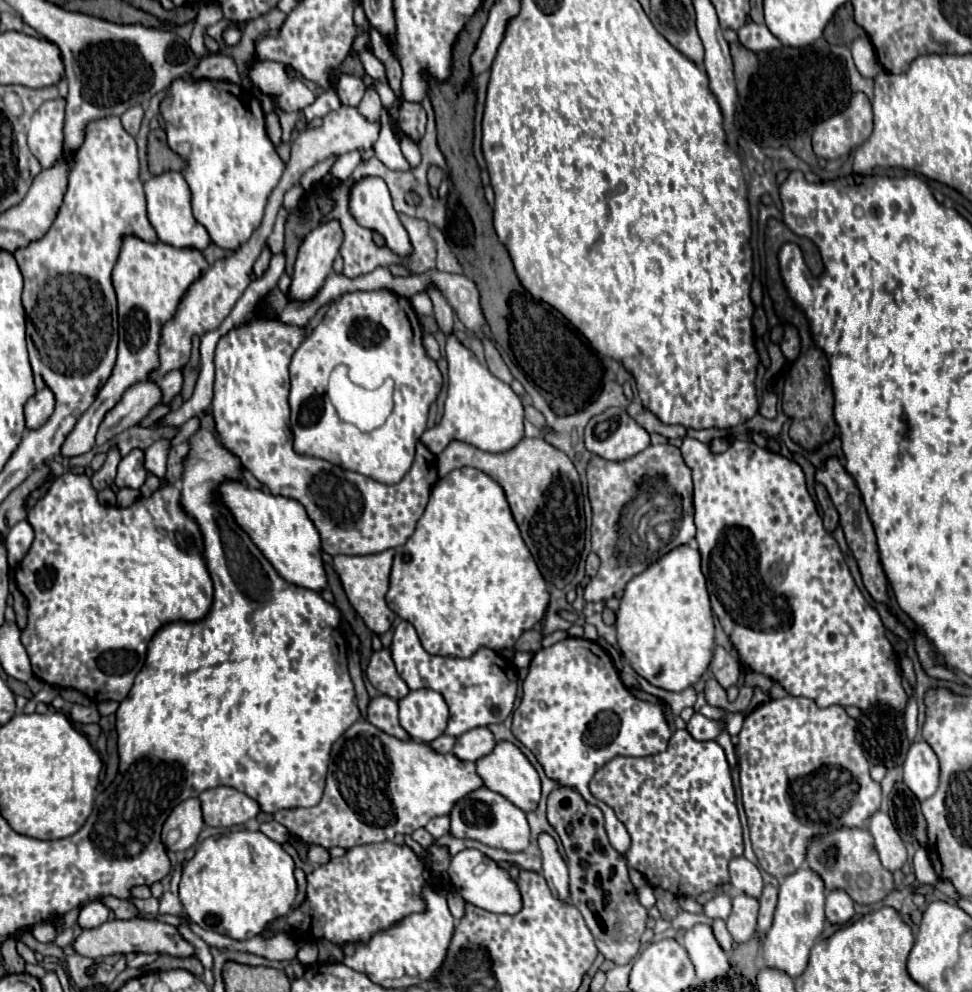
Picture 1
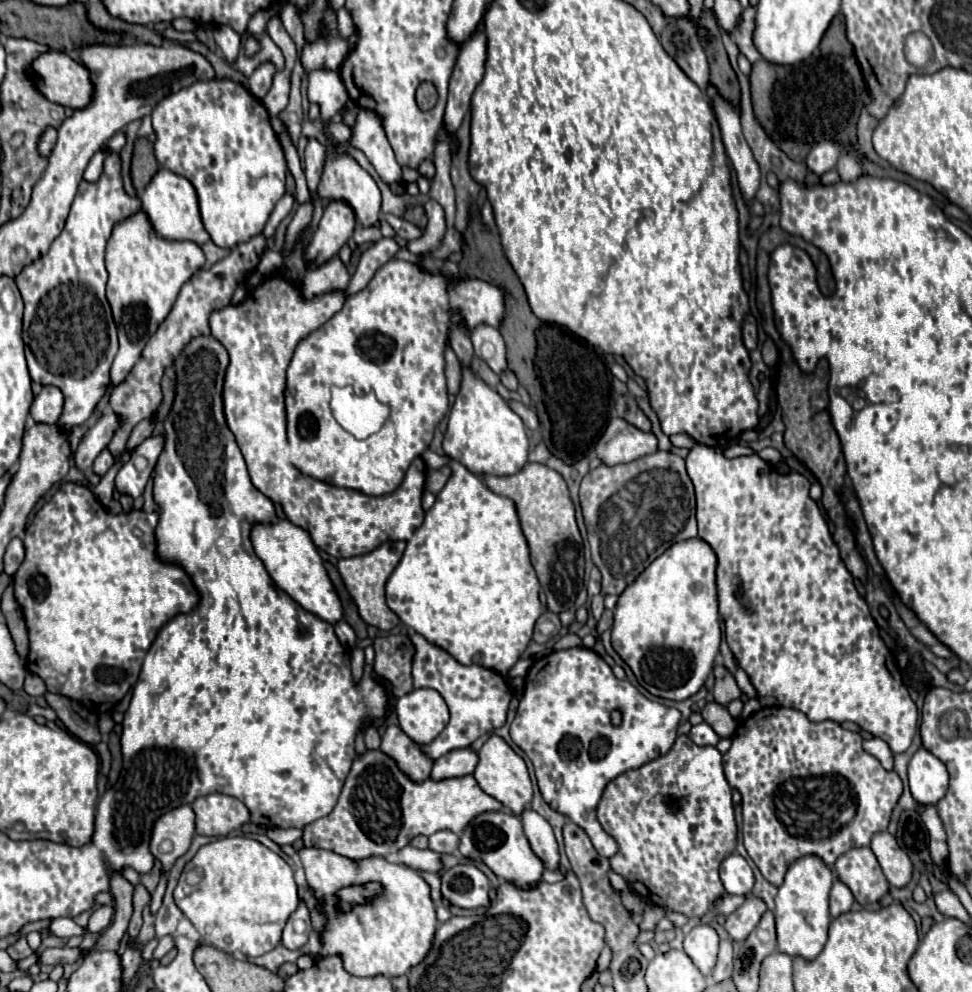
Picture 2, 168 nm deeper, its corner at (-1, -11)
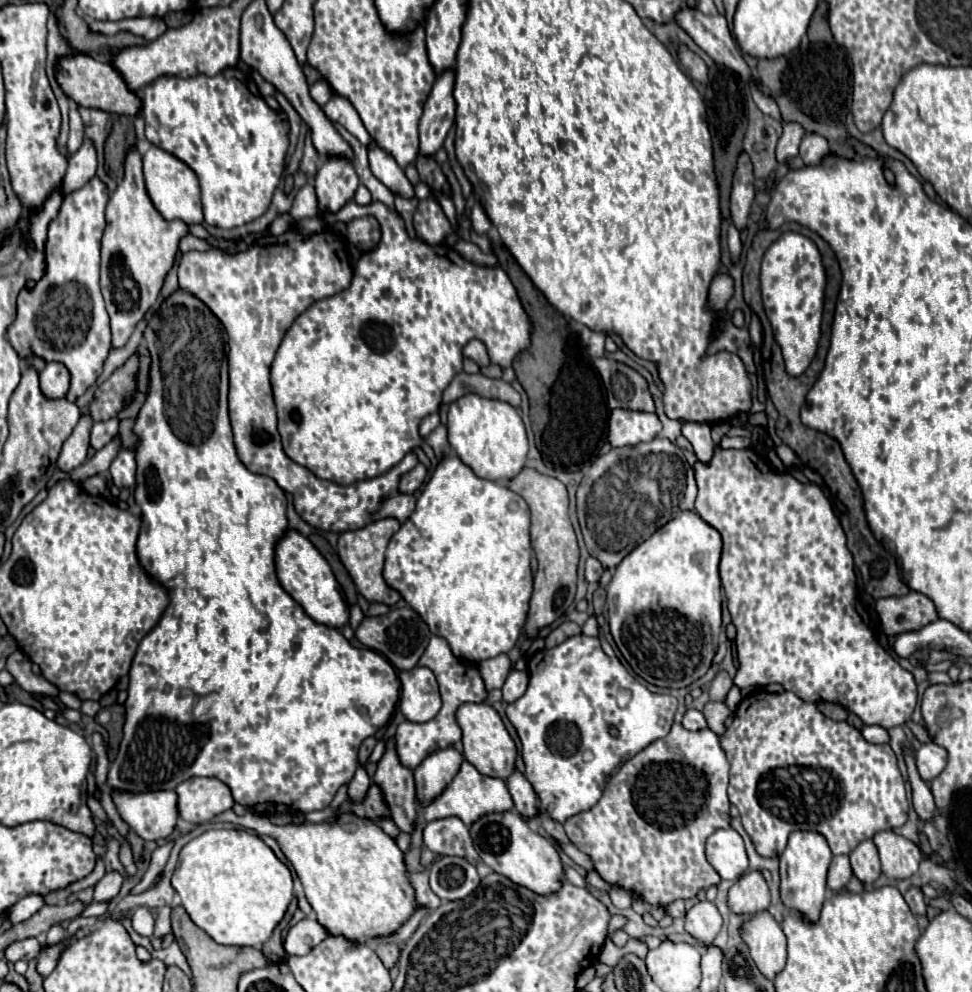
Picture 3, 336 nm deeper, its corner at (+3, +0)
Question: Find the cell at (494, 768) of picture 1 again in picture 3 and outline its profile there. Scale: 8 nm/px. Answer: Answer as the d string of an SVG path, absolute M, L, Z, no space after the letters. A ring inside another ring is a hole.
M465 703L457 709L457 721L463 729L463 755L465 755L465 759L481 775L507 781L509 775L513 775L513 771L515 771L517 747L515 747L515 741L509 737L497 711L487 703Z

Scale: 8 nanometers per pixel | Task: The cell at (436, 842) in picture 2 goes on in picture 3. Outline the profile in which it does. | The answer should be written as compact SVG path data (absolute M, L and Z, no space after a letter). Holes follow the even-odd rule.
M457 817L435 819L423 829L423 843L439 855L457 855L477 863L477 851L469 837L469 829Z

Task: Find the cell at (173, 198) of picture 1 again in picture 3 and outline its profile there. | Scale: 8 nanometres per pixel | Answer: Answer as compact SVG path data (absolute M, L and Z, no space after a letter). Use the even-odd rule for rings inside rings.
M151 147L143 155L143 173L145 173L145 185L147 193L155 205L155 209L165 217L167 221L181 219L187 225L203 223L203 209L201 209L201 197L199 197L199 181L197 175L177 157L169 155L167 151L159 147Z

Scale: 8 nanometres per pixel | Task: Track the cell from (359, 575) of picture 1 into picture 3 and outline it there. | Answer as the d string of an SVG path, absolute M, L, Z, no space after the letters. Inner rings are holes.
M381 519L381 521L371 521L369 525L365 525L365 529L357 529L357 531L349 531L349 533L341 533L339 535L339 543L337 543L337 553L345 565L345 569L349 571L349 575L355 581L357 591L369 601L369 603L385 603L389 607L395 607L397 601L401 599L401 595L393 589L387 587L385 579L383 579L383 561L385 561L385 551L387 545L391 541L391 537L399 531L399 521L397 519Z

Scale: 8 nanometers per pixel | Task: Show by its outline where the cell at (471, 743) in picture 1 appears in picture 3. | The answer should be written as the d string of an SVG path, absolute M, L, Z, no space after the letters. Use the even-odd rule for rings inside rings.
M455 747L437 749L431 753L413 773L417 785L417 803L427 805L437 797L445 785L457 775L457 769L463 763L463 755Z

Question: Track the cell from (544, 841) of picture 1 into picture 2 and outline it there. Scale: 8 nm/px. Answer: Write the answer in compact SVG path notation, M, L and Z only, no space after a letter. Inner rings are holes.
M533 808L523 810L521 822L533 852L543 860L547 868L555 870L559 866L559 850L557 850L557 840L549 822L541 814L537 814Z

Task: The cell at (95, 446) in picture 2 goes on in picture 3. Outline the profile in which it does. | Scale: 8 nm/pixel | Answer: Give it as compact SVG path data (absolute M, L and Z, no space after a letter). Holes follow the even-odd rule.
M83 415L77 423L77 427L73 429L73 433L67 437L67 441L63 443L61 455L57 459L57 467L61 471L73 471L77 467L81 467L87 461L87 451L89 451L89 437L91 437L91 427L93 427L93 419L91 415Z

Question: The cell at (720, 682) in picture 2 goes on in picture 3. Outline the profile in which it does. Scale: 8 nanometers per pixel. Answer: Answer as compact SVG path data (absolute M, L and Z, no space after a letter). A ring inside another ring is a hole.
M719 671L715 675L715 679L711 681L711 687L709 687L709 697L711 701L723 701L727 691L733 687L733 679L729 677L727 671Z

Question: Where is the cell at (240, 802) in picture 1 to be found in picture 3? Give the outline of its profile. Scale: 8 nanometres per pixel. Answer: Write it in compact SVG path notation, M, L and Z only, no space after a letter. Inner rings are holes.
M193 777L175 791L179 795L179 817L195 825L207 823L235 805L231 789L213 777Z

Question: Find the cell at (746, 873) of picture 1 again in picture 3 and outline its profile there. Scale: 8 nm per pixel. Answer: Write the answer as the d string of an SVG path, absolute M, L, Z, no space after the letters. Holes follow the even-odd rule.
M717 829L707 839L707 861L721 879L735 881L749 871L749 861L741 835L735 829Z

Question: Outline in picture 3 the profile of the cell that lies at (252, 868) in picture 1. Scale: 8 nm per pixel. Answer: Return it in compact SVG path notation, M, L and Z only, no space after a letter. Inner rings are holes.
M211 829L191 839L179 853L179 865L173 873L171 885L179 893L183 907L195 925L199 925L217 943L235 947L255 947L269 941L293 899L289 867L281 863L257 835L243 829Z

